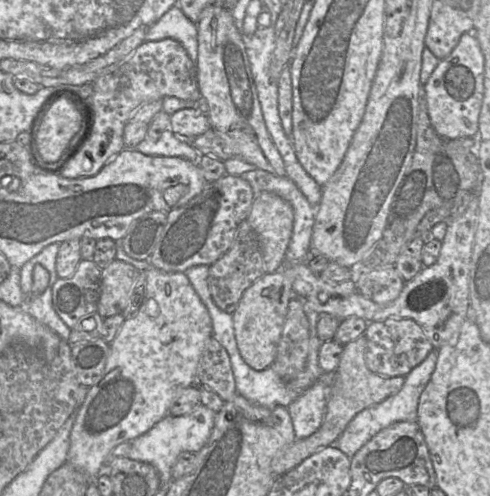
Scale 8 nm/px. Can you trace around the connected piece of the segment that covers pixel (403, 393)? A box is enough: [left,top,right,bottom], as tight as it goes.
[331,349,437,458]

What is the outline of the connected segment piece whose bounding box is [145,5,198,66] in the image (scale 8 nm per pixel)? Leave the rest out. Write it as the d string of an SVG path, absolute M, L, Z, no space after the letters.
M178 5L171 7L163 16L147 28L145 41L166 38L180 42L196 66L198 59L198 27L185 16Z

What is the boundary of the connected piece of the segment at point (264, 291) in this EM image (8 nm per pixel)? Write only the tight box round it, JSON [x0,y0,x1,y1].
[232,269,293,371]

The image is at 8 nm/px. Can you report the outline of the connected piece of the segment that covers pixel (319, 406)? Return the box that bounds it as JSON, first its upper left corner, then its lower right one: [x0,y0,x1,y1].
[287,379,328,439]

